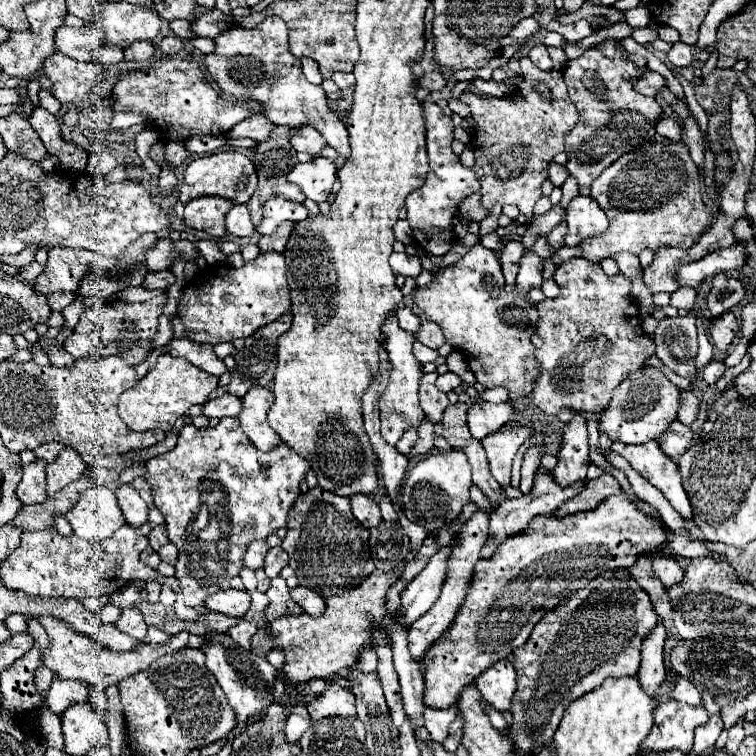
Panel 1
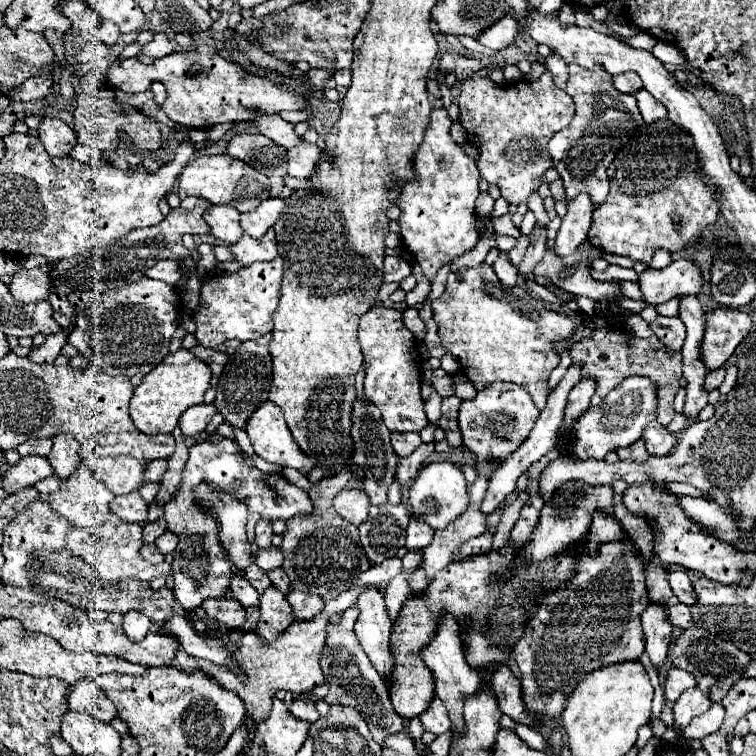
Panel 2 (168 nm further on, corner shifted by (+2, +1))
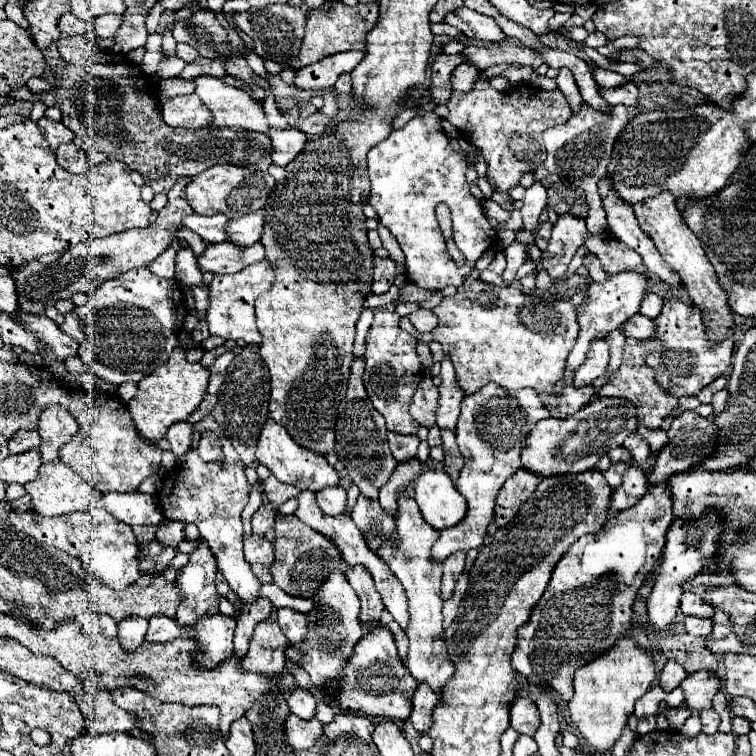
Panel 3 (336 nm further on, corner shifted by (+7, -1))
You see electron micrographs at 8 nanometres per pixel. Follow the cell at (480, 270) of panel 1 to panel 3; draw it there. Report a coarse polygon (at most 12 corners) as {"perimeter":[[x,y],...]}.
{"perimeter":[[474,268],[432,330],[458,384],[534,388],[551,417],[592,400],[565,380],[570,300]]}

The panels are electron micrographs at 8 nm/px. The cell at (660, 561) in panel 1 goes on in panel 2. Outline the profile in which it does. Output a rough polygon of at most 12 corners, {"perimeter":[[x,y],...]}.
{"perimeter":[[669,572],[669,584],[679,602],[695,604],[691,580],[685,572]]}

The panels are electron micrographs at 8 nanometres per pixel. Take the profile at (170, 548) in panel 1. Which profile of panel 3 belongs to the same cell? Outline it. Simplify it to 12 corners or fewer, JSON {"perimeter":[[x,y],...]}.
{"perimeter":[[182,522],[162,524],[156,540],[162,546],[178,546],[184,540]]}

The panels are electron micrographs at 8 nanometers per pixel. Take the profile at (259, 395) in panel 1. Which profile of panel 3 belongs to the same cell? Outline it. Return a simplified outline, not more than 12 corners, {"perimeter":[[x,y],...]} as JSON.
{"perimeter":[[266,420],[256,458],[298,490],[338,484],[322,454]]}

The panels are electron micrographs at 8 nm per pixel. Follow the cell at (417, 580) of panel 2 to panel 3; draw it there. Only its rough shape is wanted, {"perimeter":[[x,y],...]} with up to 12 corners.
{"perimeter":[[408,494],[396,546],[378,556],[402,582],[406,666],[436,696],[454,676],[442,628],[438,538]]}

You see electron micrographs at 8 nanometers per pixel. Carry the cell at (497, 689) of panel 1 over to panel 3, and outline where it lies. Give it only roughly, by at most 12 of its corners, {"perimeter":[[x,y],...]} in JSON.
{"perimeter":[[518,694],[510,704],[510,726],[534,736],[540,726],[536,704]]}

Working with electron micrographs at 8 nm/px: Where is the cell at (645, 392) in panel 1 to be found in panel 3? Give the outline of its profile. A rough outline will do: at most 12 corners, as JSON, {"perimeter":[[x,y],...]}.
{"perimeter":[[626,398],[546,418],[522,450],[542,476],[594,470],[636,430]]}

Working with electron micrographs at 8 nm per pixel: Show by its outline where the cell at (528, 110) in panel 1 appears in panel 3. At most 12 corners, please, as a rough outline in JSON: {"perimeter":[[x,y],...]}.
{"perimeter":[[560,90],[452,92],[450,124],[502,194],[546,160],[542,132],[572,110]]}

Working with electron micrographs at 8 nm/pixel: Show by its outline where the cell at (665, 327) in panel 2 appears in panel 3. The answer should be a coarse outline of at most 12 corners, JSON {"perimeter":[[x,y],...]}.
{"perimeter":[[642,314],[622,324],[626,336],[646,340],[656,334],[654,320]]}

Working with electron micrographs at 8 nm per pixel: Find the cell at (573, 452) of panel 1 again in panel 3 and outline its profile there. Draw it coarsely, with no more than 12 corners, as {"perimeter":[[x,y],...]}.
{"perimeter":[[604,340],[594,342],[574,386],[590,386],[606,372],[610,354]]}

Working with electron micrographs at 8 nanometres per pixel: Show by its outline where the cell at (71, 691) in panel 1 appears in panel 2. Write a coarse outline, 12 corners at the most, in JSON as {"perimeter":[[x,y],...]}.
{"perimeter":[[93,680],[71,688],[69,710],[105,724],[117,708]]}

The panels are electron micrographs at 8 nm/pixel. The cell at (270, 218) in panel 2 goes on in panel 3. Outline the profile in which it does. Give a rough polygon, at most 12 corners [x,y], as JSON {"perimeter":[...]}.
{"perimeter":[[262,212],[228,222],[228,240],[256,244],[264,228]]}

